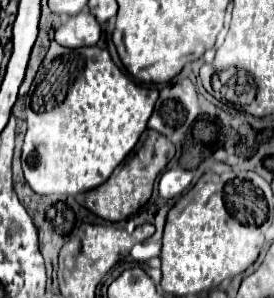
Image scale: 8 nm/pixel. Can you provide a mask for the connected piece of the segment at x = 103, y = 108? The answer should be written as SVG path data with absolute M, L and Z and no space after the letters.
M51 41L51 47L37 71L31 87L31 103L27 105L27 133L23 143L23 173L29 187L37 195L67 193L77 195L105 183L113 169L129 155L147 129L149 115L157 101L155 87L143 87L131 81L113 63L109 51L99 47L67 49Z

